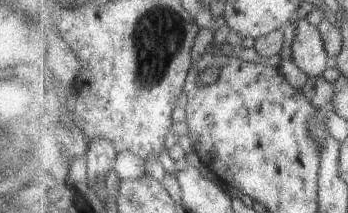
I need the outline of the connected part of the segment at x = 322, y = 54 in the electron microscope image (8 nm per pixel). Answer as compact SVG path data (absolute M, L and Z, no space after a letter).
M306 18L296 20L295 40L291 48L293 62L310 78L322 76L332 59L327 53L326 43L318 28Z

